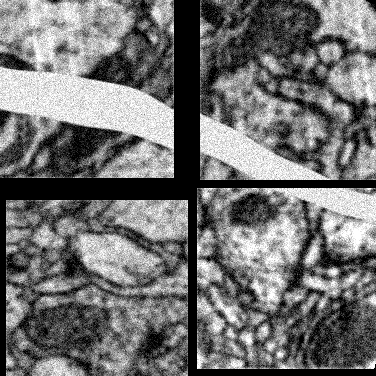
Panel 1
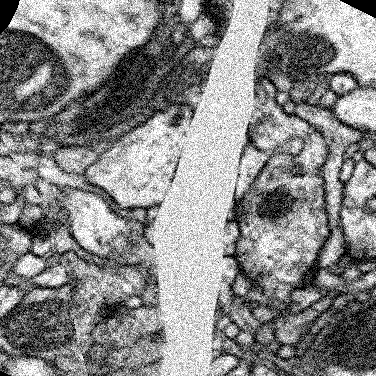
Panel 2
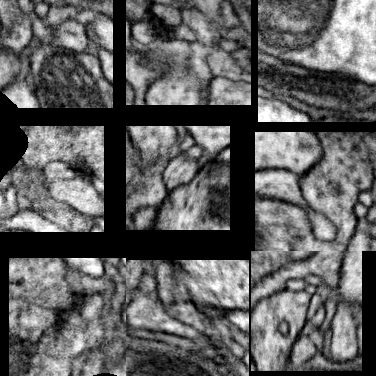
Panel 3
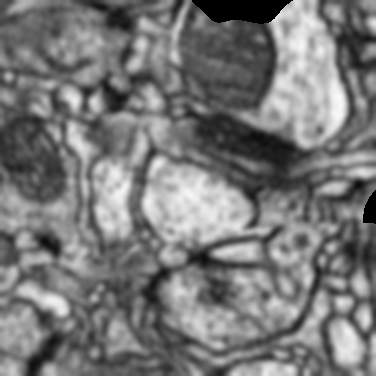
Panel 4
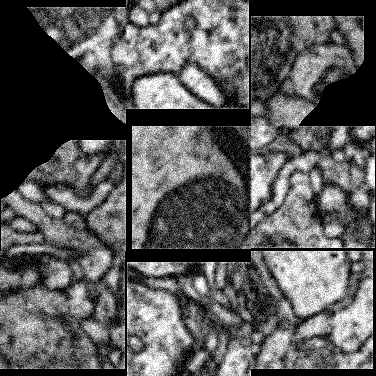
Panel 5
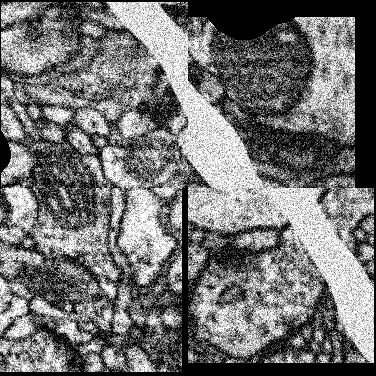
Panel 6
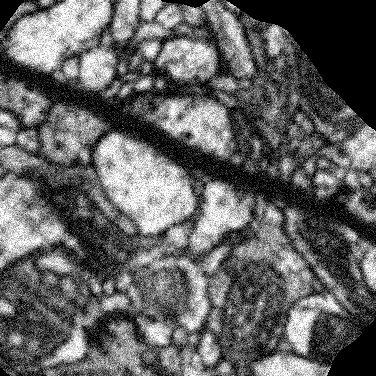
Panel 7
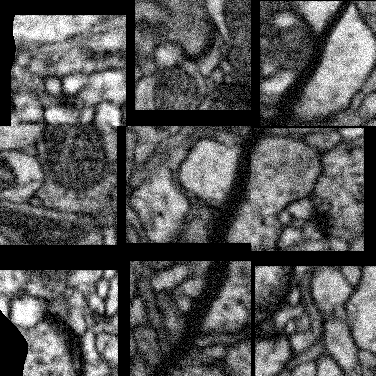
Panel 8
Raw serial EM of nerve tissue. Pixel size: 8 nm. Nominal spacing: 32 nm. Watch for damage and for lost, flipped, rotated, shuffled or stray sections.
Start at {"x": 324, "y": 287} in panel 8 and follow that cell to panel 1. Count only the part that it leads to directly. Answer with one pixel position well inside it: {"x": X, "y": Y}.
{"x": 362, "y": 79}

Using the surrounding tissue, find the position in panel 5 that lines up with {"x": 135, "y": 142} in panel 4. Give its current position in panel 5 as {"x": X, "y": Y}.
{"x": 305, "y": 339}

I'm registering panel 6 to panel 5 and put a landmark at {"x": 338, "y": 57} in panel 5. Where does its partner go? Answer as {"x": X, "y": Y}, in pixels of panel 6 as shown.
{"x": 7, "y": 231}

